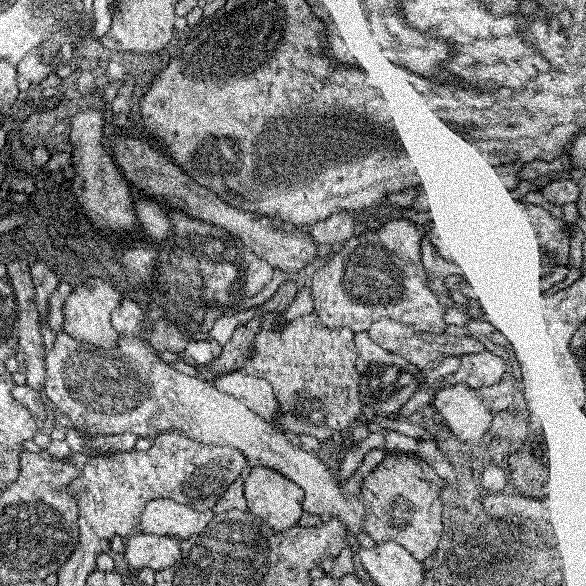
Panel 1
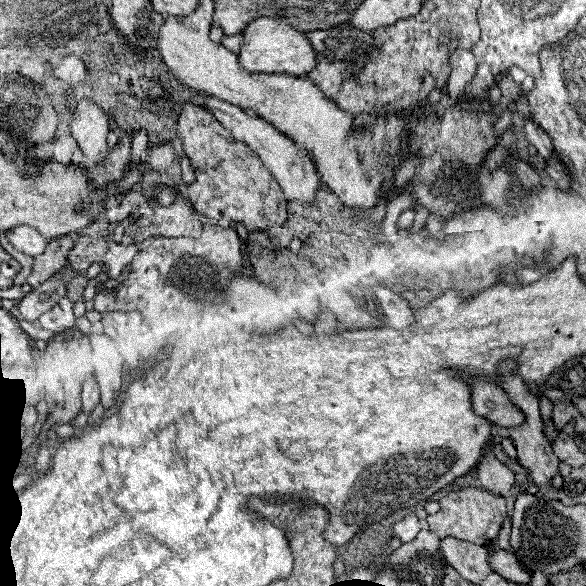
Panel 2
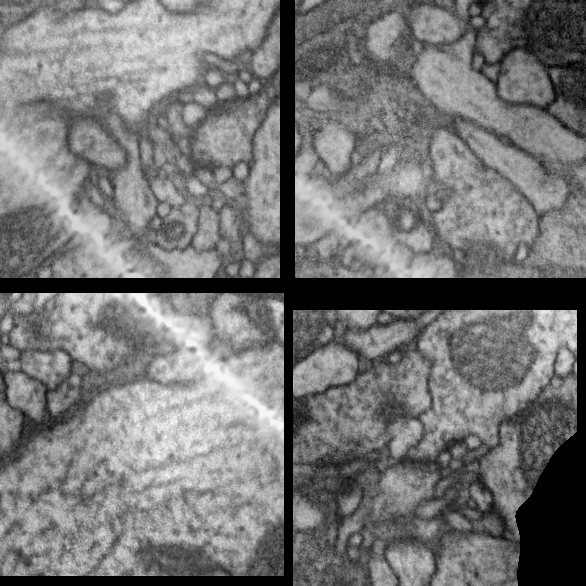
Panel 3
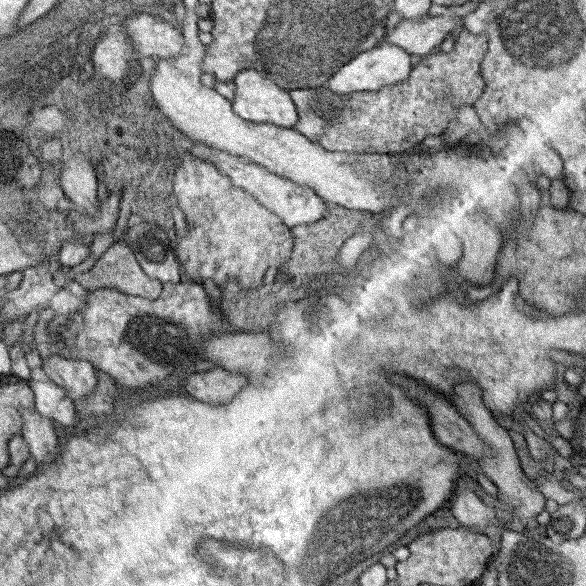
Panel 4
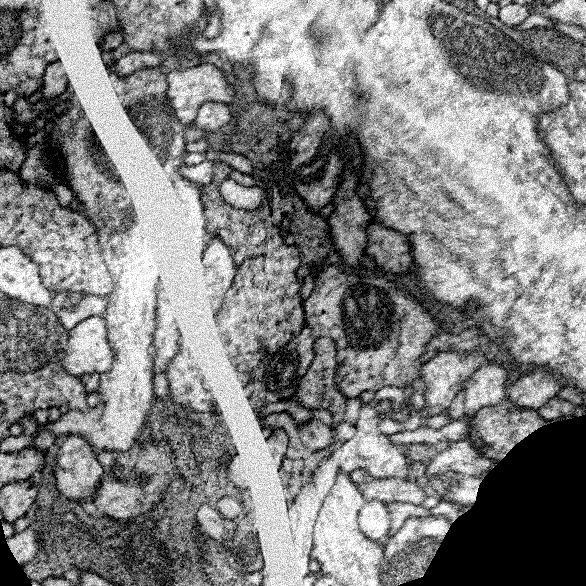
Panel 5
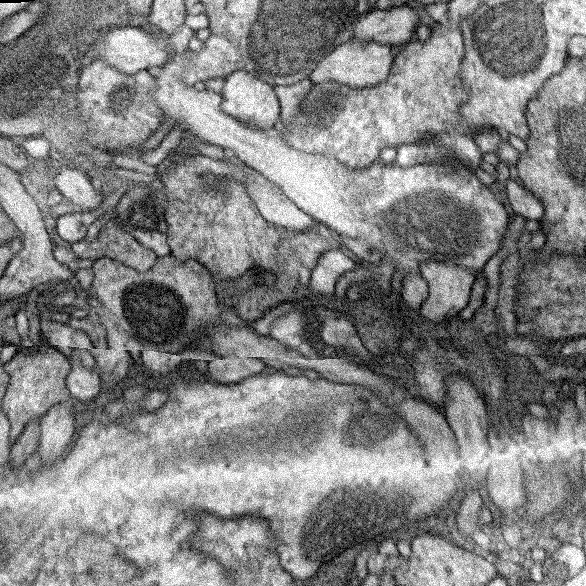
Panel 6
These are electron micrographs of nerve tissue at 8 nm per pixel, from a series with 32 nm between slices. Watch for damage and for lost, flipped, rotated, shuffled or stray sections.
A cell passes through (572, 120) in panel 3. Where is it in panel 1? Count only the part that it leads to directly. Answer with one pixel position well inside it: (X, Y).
(234, 499)

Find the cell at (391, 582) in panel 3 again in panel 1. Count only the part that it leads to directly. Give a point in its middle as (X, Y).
(127, 319)

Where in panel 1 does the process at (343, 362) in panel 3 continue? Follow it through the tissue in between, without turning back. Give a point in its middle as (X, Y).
(166, 516)

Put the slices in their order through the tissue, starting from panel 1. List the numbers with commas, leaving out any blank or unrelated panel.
1, 6, 5, 4, 2, 3

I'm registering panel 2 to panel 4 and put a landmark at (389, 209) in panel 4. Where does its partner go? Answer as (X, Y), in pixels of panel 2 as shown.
(384, 207)

